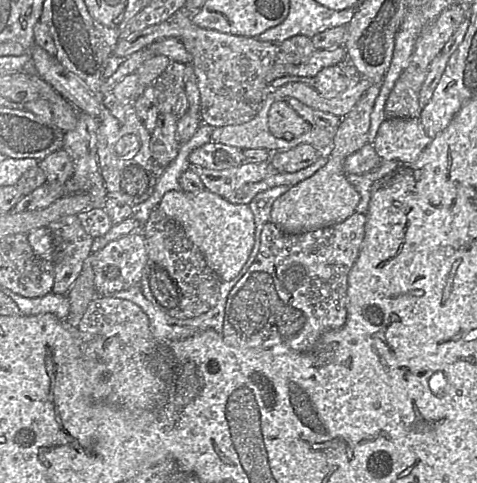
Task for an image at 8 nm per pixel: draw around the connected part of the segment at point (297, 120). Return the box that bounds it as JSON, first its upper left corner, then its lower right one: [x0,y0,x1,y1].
[268,100,311,139]

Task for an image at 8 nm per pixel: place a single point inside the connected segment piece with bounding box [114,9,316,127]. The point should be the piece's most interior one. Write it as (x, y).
(230, 70)

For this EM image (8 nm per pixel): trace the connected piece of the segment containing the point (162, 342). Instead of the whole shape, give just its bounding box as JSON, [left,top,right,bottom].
[113,276,241,348]

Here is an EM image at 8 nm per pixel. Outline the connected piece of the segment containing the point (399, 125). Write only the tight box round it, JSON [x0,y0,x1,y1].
[372,118,431,163]

